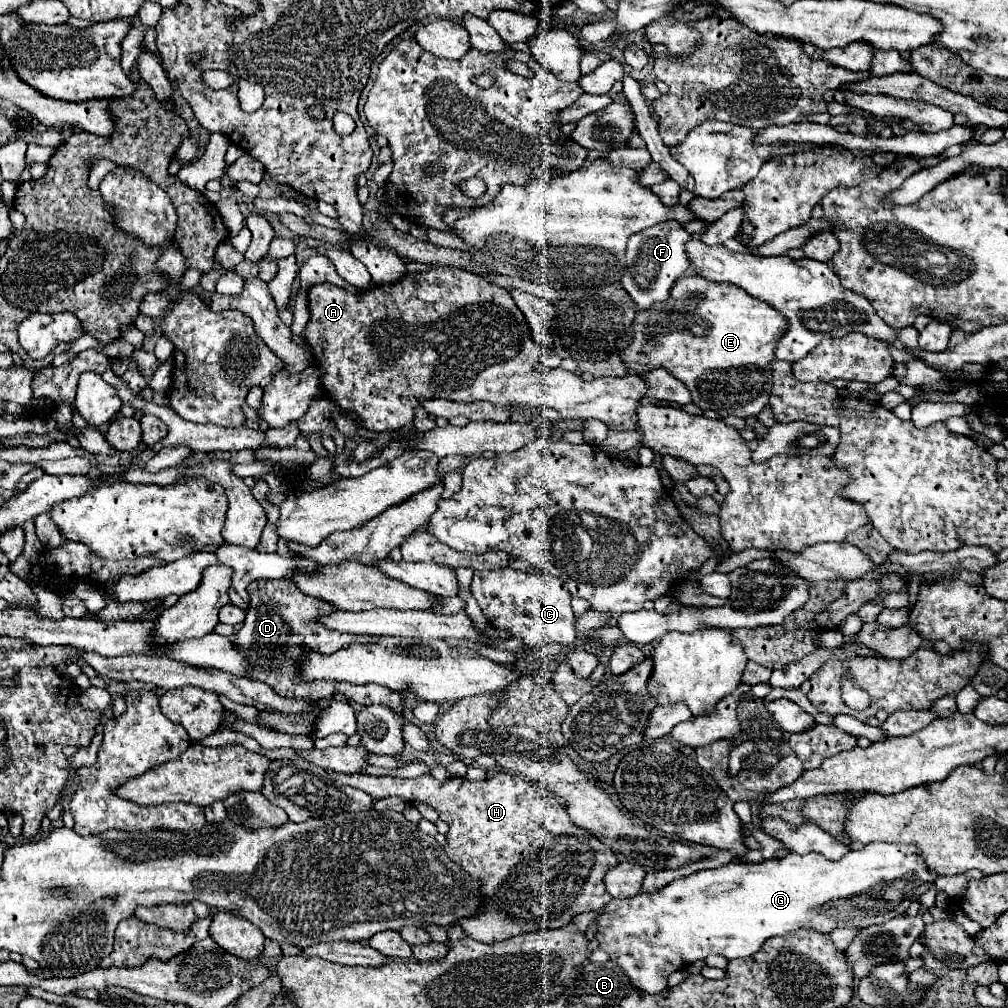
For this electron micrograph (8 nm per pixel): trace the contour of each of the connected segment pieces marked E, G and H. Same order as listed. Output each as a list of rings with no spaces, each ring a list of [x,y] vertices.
[[[690,276],[676,280],[666,302],[656,302],[648,310],[636,312],[630,328],[632,342],[628,348],[620,350],[620,356],[628,372],[636,376],[644,376],[662,366],[686,384],[692,394],[692,402],[702,410],[714,410],[720,416],[748,418],[762,412],[768,404],[772,384],[772,368],[768,364],[774,360],[774,346],[782,332],[784,322],[780,320],[780,312],[774,312],[770,304],[748,296],[748,292],[734,284],[712,284],[700,276]]]
[[[874,842],[874,844],[866,844],[862,848],[856,848],[856,850],[850,850],[848,854],[844,854],[840,860],[828,860],[820,854],[794,854],[790,852],[788,856],[784,856],[782,860],[766,860],[762,864],[738,864],[738,862],[732,862],[728,866],[722,866],[722,868],[716,868],[716,870],[702,870],[698,874],[692,874],[688,878],[680,878],[680,880],[674,880],[672,884],[668,884],[666,888],[662,888],[660,892],[656,894],[636,894],[634,898],[628,898],[628,900],[612,900],[606,908],[604,908],[604,914],[598,920],[598,944],[604,952],[610,954],[610,960],[620,964],[620,968],[624,968],[624,972],[628,972],[628,976],[632,976],[632,984],[636,984],[636,988],[648,992],[648,994],[658,994],[664,990],[666,986],[666,980],[668,976],[678,970],[678,968],[686,968],[688,964],[696,962],[696,960],[704,960],[708,954],[720,954],[728,960],[732,958],[746,958],[746,956],[752,956],[754,952],[760,950],[760,946],[764,944],[764,940],[772,938],[772,936],[784,936],[788,932],[796,932],[800,928],[816,928],[818,932],[832,932],[836,928],[866,928],[866,926],[874,926],[874,924],[884,924],[888,922],[890,918],[894,916],[902,916],[906,914],[910,902],[918,900],[932,884],[934,884],[936,876],[932,874],[932,870],[926,866],[926,862],[920,858],[920,850],[916,846],[908,846],[908,844],[882,844],[882,842]]]
[[[328,770],[328,774],[342,784],[368,792],[372,798],[402,796],[408,802],[426,802],[438,810],[450,826],[446,854],[466,872],[484,880],[482,892],[488,900],[480,908],[480,916],[460,920],[462,930],[478,942],[498,942],[524,932],[562,928],[576,914],[600,910],[612,900],[602,880],[618,864],[616,854],[588,830],[574,826],[556,796],[534,788],[520,776],[498,772],[484,782],[464,778],[438,782],[432,774],[418,778],[338,774],[334,770]]]

